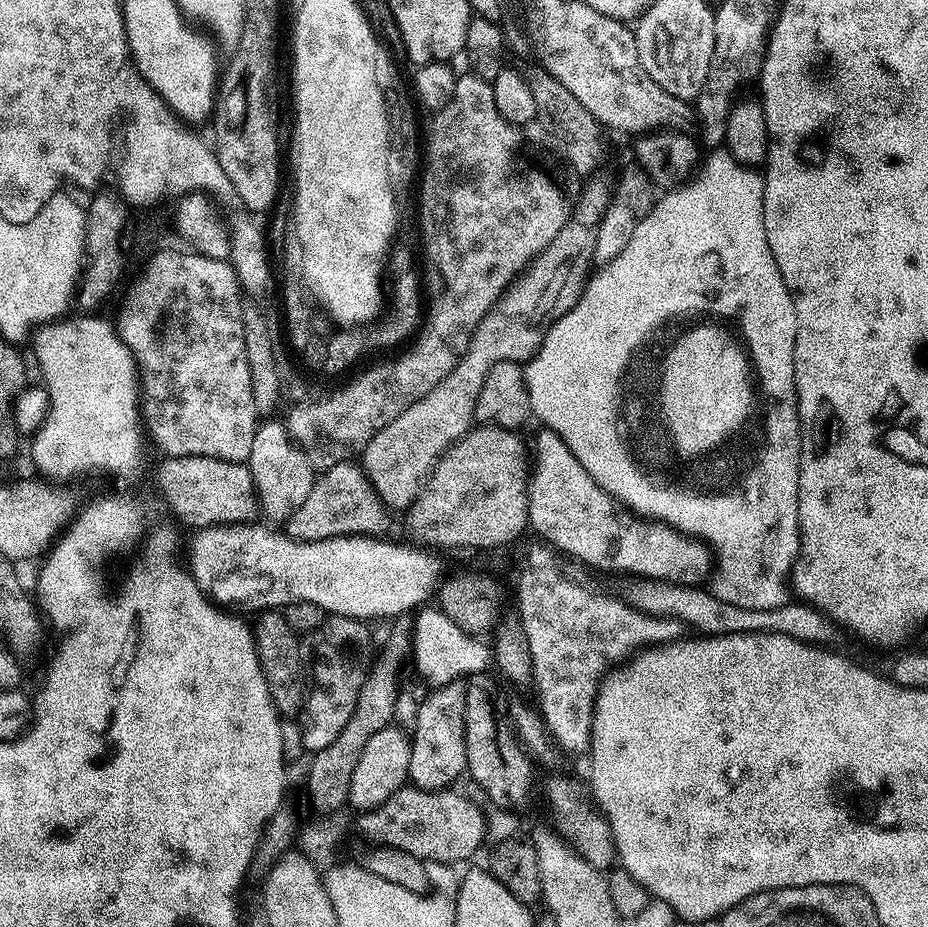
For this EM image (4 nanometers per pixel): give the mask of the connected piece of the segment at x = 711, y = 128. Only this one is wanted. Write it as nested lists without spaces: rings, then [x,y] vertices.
[[[724,4],[715,9],[716,25],[714,34],[714,54],[710,58],[710,74],[706,86],[694,101],[695,111],[699,114],[701,125],[704,124],[703,143],[710,148],[719,147],[725,138],[725,126],[732,112],[732,105],[737,103],[743,88],[757,83],[764,65],[764,55],[768,50],[770,29],[778,14],[760,12],[754,6],[731,8]]]

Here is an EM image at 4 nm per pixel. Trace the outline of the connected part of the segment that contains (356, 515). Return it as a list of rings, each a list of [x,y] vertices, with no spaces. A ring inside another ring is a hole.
[[[345,462],[323,469],[313,479],[310,494],[306,494],[306,502],[302,502],[302,506],[298,506],[298,510],[294,510],[292,517],[287,520],[286,531],[296,540],[325,540],[335,536],[359,535],[380,538],[387,533],[384,531],[388,528],[388,515],[389,509],[377,494],[364,468],[356,462]]]

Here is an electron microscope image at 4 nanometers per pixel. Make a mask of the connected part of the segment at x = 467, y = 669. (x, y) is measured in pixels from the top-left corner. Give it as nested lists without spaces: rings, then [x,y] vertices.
[[[423,607],[416,615],[416,622],[412,625],[412,654],[423,681],[428,680],[431,685],[439,686],[453,683],[464,674],[473,676],[493,669],[495,659],[492,647],[485,639],[471,636],[460,626],[455,626],[439,607]]]

